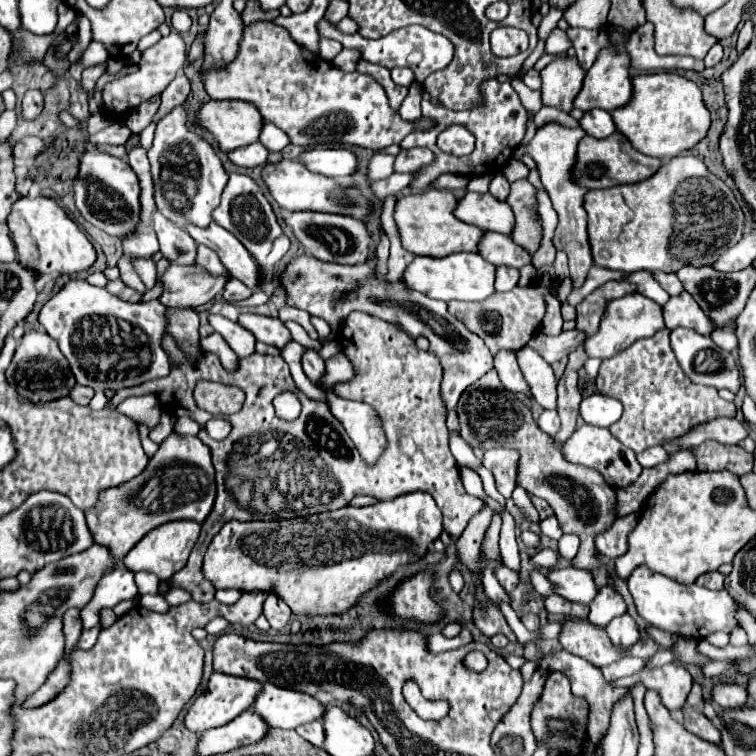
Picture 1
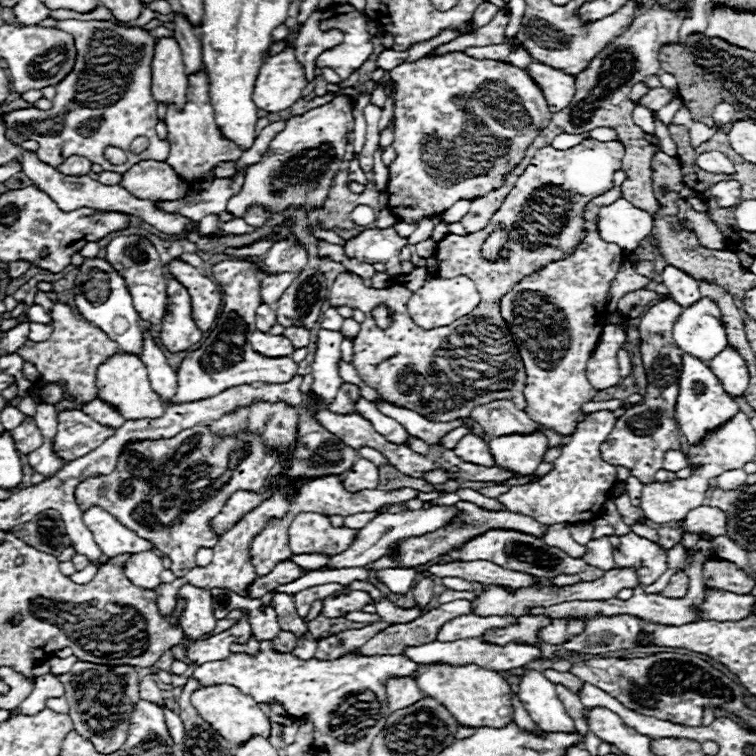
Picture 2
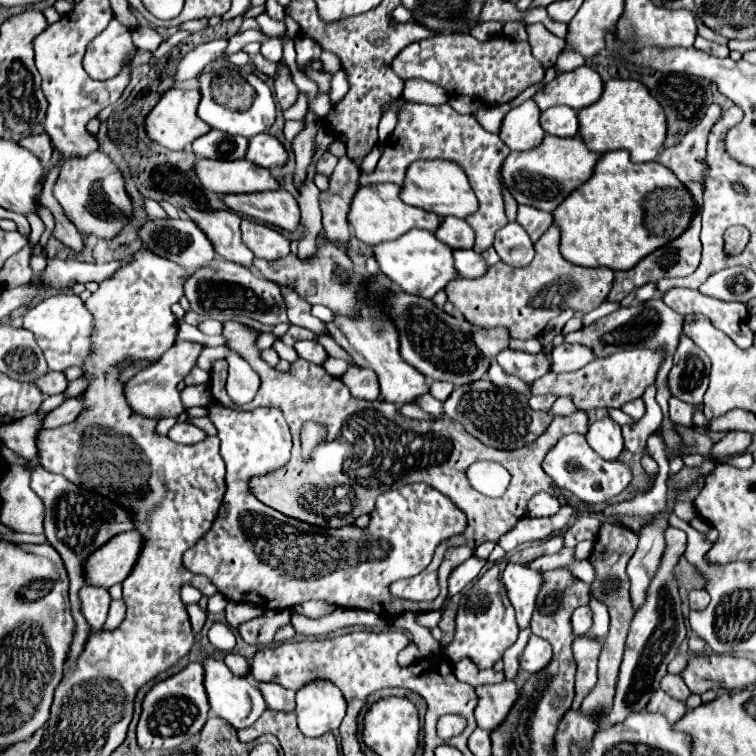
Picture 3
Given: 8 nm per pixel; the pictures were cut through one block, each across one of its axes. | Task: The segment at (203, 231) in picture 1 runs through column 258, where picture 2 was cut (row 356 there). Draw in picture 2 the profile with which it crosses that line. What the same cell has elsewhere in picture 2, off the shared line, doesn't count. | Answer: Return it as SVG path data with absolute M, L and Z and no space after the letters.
M256 330L252 336L250 336L250 344L254 350L258 350L260 354L268 356L268 358L280 358L280 356L292 356L294 352L294 346L292 342L286 338L286 336L272 336L272 334L266 334L266 332L260 332Z

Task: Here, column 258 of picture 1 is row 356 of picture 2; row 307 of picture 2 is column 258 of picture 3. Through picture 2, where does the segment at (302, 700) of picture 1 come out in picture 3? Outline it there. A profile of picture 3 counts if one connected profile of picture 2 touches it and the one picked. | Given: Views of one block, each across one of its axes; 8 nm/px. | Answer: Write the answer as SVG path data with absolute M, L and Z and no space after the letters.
M206 658L206 660L202 660L202 666L204 666L204 686L206 686L212 714L224 718L234 728L240 730L240 728L248 728L250 724L254 724L260 718L260 714L268 708L258 686L254 686L248 678L234 676L222 660Z

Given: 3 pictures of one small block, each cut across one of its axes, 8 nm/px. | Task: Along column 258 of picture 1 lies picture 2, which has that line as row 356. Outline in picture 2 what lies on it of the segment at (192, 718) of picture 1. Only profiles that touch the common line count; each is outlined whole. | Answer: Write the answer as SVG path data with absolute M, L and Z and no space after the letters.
M682 354L682 362L684 362L684 370L680 374L680 394L676 400L676 422L682 434L686 436L688 444L698 444L708 432L720 428L724 422L736 416L740 408L722 390L722 384L718 382L718 378L710 372L710 368L702 360L690 354Z

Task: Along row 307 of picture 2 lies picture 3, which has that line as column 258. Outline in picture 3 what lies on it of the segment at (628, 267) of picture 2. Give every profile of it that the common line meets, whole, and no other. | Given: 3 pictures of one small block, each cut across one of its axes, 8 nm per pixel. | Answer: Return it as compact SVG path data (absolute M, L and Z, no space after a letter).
M230 604L225 608L225 618L227 624L232 628L238 628L242 622L248 622L256 616L262 616L262 608L254 606L254 604Z

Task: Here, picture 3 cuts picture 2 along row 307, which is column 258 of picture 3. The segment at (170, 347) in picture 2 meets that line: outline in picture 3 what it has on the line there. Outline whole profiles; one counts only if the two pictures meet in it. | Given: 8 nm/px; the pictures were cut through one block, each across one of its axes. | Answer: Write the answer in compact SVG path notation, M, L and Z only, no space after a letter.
M198 160L194 172L200 178L206 190L216 194L228 192L260 192L260 190L278 190L280 184L270 170L254 166L248 160Z

